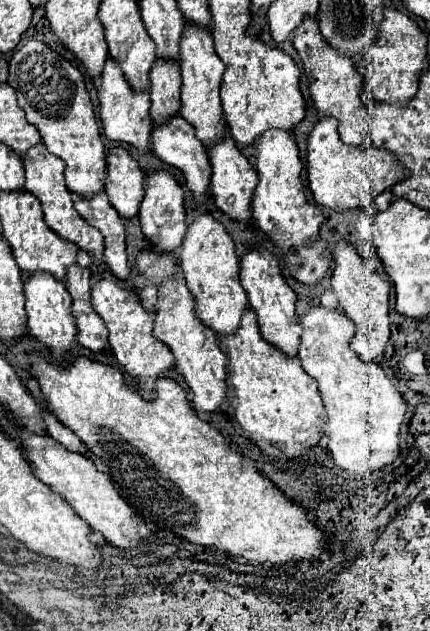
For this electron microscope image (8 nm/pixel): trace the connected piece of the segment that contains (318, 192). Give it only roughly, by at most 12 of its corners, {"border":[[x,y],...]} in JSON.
{"border":[[334,118],[308,140],[316,204],[362,206],[406,178],[390,152],[352,148]]}

